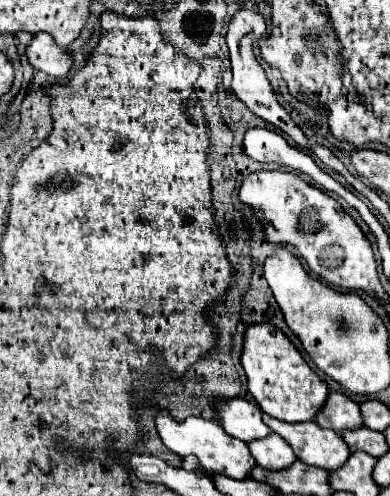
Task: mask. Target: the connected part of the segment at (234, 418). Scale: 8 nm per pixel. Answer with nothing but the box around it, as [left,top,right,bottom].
[211,397,269,443]

